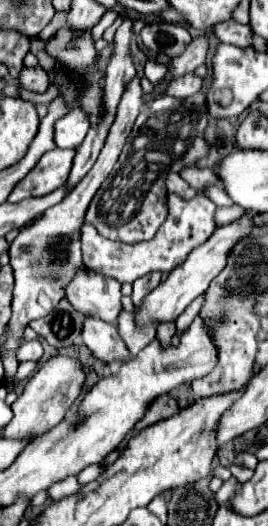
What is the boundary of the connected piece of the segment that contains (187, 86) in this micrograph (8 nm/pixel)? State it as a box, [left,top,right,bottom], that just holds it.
[167,72,201,100]

